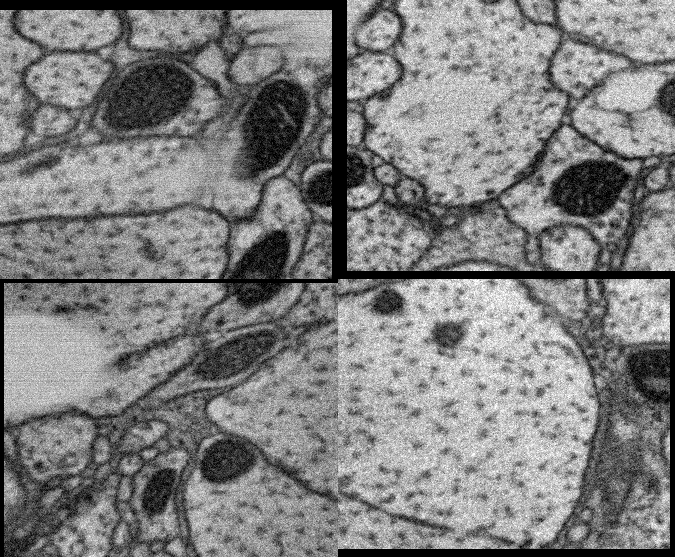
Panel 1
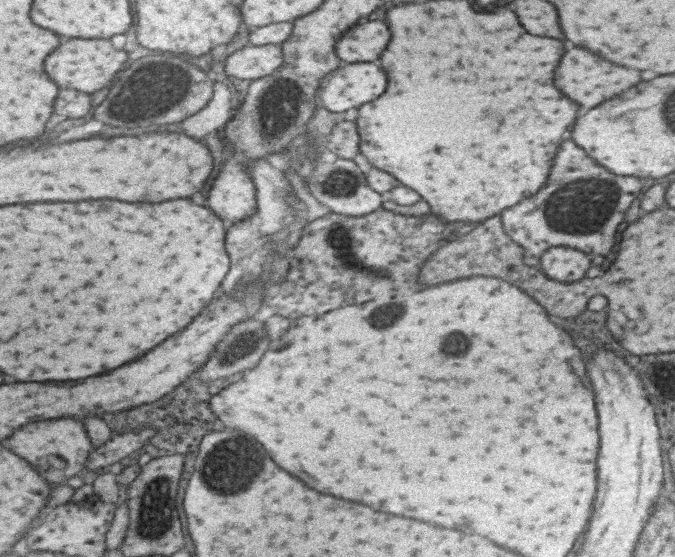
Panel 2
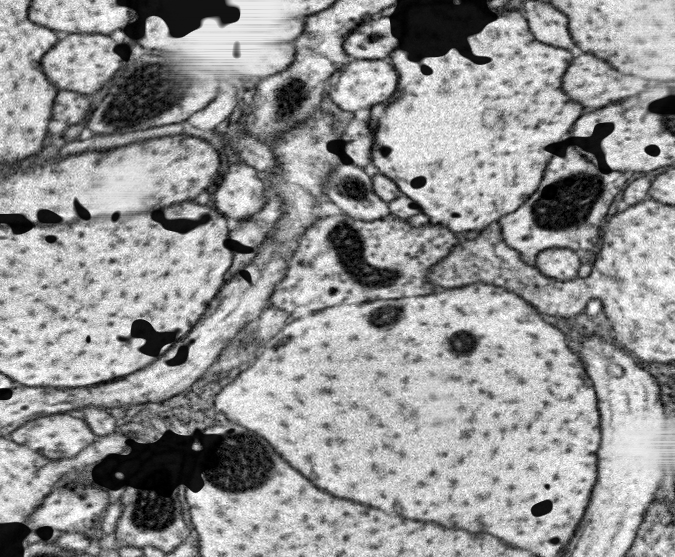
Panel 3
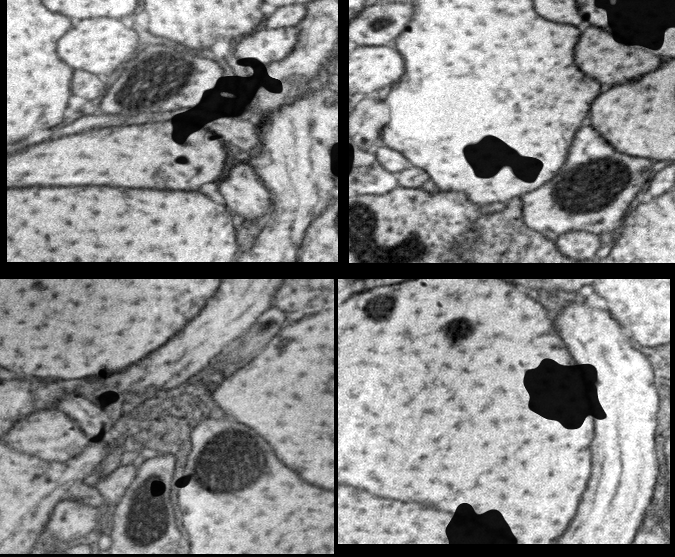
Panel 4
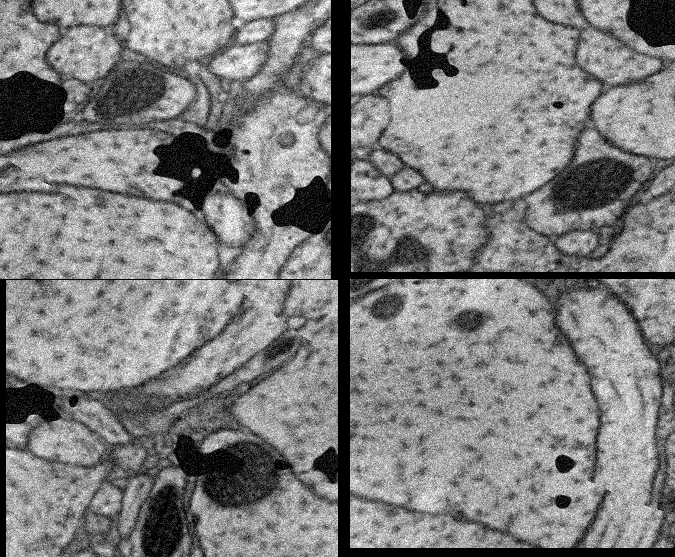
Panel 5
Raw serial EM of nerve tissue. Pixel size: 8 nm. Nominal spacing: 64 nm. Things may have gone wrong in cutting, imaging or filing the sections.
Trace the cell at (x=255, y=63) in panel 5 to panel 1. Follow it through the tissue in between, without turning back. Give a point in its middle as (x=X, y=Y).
(x=252, y=67)

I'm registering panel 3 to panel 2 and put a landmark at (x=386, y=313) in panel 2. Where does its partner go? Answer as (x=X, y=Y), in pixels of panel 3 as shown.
(x=386, y=311)

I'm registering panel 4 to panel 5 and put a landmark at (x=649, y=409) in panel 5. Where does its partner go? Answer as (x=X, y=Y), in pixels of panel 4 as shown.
(x=647, y=414)

